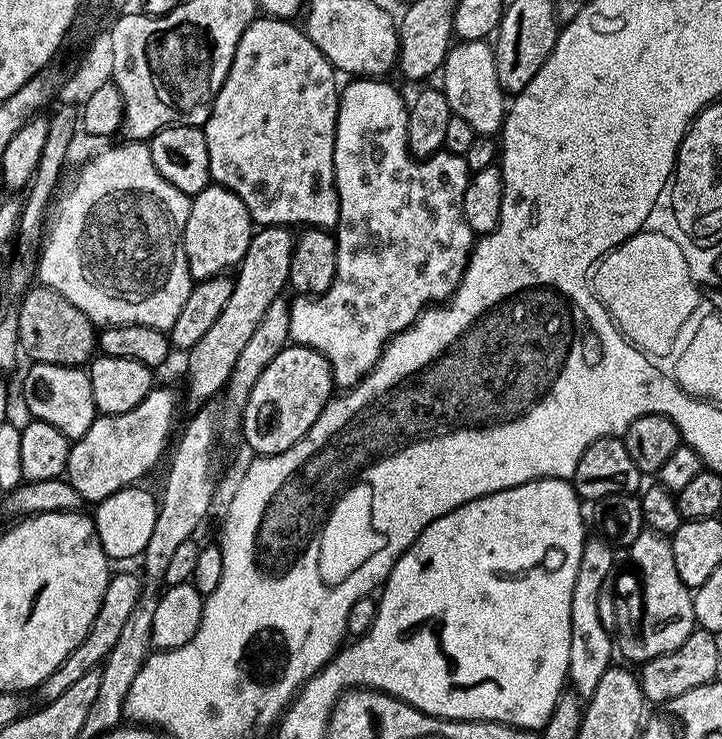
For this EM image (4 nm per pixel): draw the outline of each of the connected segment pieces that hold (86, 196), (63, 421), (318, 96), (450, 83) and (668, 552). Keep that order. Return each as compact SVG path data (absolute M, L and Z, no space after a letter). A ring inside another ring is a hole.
M123 143L98 153L81 170L80 181L59 197L60 209L55 209L38 256L38 280L43 287L58 290L62 298L70 298L97 326L141 324L170 330L194 283L184 249L184 227L192 201L158 174L147 143Z
M32 364L24 376L24 404L28 407L28 416L33 420L50 422L50 426L58 426L62 434L74 442L97 418L94 390L90 386L90 378L83 367L58 366L57 364Z
M267 14L250 21L242 38L238 38L238 46L234 50L234 62L230 62L230 70L226 74L226 82L222 82L222 90L218 90L218 98L212 107L210 118L204 124L206 138L206 154L210 154L210 177L223 188L229 188L242 202L246 202L246 210L253 221L260 226L313 226L325 230L335 229L340 221L340 199L336 189L336 175L334 174L334 142L336 141L336 110L338 107L338 83L336 84L337 69L318 50L314 42L310 42L308 33L303 27L287 20L278 20Z
M487 39L453 43L442 69L442 91L454 116L470 122L477 134L495 137L504 127L506 94L501 90L496 69L496 53Z
M645 530L634 538L630 549L631 567L635 569L642 582L642 601L644 617L640 620L640 632L619 641L618 648L624 651L628 660L645 662L678 650L692 632L697 630L696 615L692 605L692 592L678 578L678 569L674 567L674 550L671 539L663 532Z

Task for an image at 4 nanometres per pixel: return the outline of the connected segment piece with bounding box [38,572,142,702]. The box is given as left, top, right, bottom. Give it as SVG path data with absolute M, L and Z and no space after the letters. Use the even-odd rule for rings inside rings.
M120 572L117 576L115 573L109 579L106 594L102 598L100 609L86 634L86 638L61 662L58 670L54 670L54 674L50 674L40 685L38 695L41 696L41 701L47 702L61 698L62 695L66 694L66 690L79 679L82 679L84 675L97 671L103 665L104 661L108 659L108 655L114 650L118 637L122 635L122 629L126 626L126 621L130 619L130 614L134 614L136 603L140 598L141 587L141 577L139 575L136 577L132 572Z

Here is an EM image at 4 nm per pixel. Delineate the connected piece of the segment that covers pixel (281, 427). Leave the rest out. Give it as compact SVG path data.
M292 344L283 348L275 358L262 370L258 382L254 382L254 390L250 390L250 398L242 413L244 419L244 440L249 449L257 457L277 456L282 450L290 450L318 422L318 414L327 406L334 395L334 381L330 362L318 350L307 348L301 344Z

